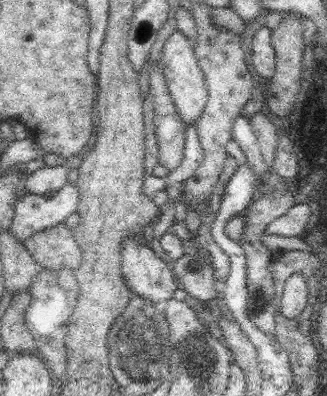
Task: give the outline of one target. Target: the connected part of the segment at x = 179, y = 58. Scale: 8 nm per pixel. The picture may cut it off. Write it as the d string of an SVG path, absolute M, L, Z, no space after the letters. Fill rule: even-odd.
M177 28L165 40L165 46L163 46L163 52L161 52L161 64L163 64L163 72L165 72L165 84L169 88L169 94L171 94L171 100L175 104L177 114L181 116L181 120L187 126L189 124L193 126L197 122L197 118L203 114L203 110L205 110L209 90L207 90L207 82L205 82L203 70L201 70L201 66L197 62L197 56L195 56L191 40L185 38Z

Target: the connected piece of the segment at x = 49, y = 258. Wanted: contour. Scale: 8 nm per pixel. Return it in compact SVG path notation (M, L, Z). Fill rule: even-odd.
M65 222L53 228L41 228L41 232L27 238L23 246L41 268L61 270L65 266L75 272L83 262L81 250L73 238L73 230L69 230Z

